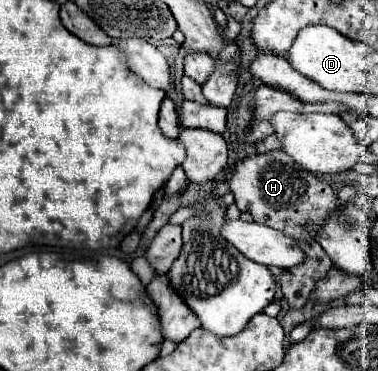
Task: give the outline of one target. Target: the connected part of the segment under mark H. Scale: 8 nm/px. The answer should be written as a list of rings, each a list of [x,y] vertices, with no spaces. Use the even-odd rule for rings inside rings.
[[[274,150],[264,156],[246,158],[234,170],[230,178],[230,190],[242,212],[250,212],[254,222],[276,228],[282,234],[290,236],[306,254],[306,260],[302,264],[282,270],[282,274],[276,280],[289,306],[297,309],[303,308],[309,300],[315,283],[323,278],[324,272],[332,266],[328,254],[316,242],[312,232],[316,226],[322,226],[330,218],[334,208],[340,206],[336,192],[330,188],[328,182],[320,180],[316,174],[310,174],[298,168],[294,160],[290,160],[290,156],[286,156],[282,150]],[[296,285],[302,286],[302,291],[295,290]]]

